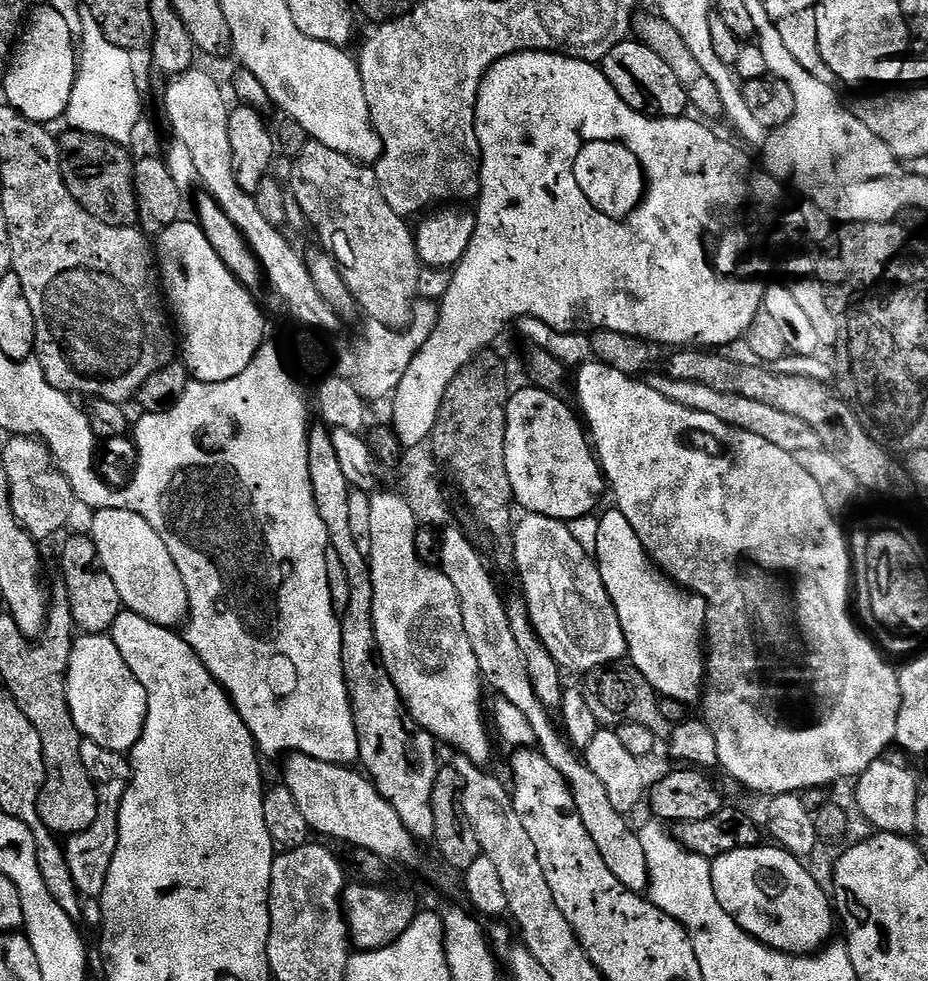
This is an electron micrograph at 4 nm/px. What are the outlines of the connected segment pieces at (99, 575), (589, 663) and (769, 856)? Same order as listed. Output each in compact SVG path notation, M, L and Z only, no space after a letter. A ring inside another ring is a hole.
M91 535L72 536L65 542L64 549L60 552L60 568L64 571L62 583L68 591L75 627L84 634L111 633L112 624L122 611L120 595L118 590L114 590L114 582L110 582L97 561Z
M524 514L521 515L521 517L521 520L519 517L518 523L515 525L512 538L512 545L514 546L514 568L515 571L520 571L520 584L524 587L524 589L522 589L522 595L528 604L528 616L532 620L533 626L538 629L540 641L543 642L545 650L560 663L561 669L568 671L569 668L572 672L585 672L585 674L591 674L598 668L606 668L617 662L623 661L628 655L626 638L624 637L622 626L618 622L618 614L608 598L608 591L602 582L602 574L596 569L595 559L593 559L589 553L588 556L584 553L583 546L572 537L572 532L568 529L571 527L569 527L565 521L546 518L545 516L533 516L531 514Z
M779 846L748 847L732 850L712 860L712 881L716 901L738 922L747 936L762 942L767 948L788 952L792 956L811 956L833 939L834 904L829 893L803 868L802 860Z

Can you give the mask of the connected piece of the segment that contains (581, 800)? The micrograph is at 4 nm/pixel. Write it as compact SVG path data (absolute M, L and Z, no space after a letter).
M449 526L443 529L444 537L440 540L439 567L454 584L454 590L458 596L460 609L462 610L462 626L466 626L466 638L470 638L470 646L474 648L474 658L478 658L480 675L483 683L493 688L495 695L507 700L511 705L518 706L522 714L530 722L531 729L536 737L535 747L558 770L569 791L574 798L576 812L582 818L590 838L594 838L594 846L598 846L598 854L606 862L610 874L622 882L630 892L641 894L648 891L648 867L646 866L646 854L642 851L642 842L635 827L627 824L626 816L611 805L607 797L607 790L595 774L588 769L585 761L573 750L565 740L561 729L552 725L549 709L538 702L534 694L530 674L526 674L526 662L524 652L518 650L518 642L514 642L514 634L510 630L508 615L504 609L506 600L496 589L488 568L484 565L482 557L476 553L474 545L468 541L468 536L457 526Z

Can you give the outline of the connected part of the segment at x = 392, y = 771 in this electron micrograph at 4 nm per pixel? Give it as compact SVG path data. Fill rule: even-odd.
M316 422L309 427L308 430L308 461L310 462L310 482L314 490L314 502L318 506L318 514L322 518L322 522L326 522L328 527L328 542L331 551L340 559L340 564L344 567L344 572L348 575L348 605L342 608L342 670L344 671L344 682L348 686L348 701L352 703L352 717L354 718L354 726L359 736L372 736L372 749L378 750L378 764L380 760L380 780L378 779L378 787L382 798L386 798L390 802L390 806L394 806L394 810L398 810L398 818L402 818L402 822L410 830L410 834L414 837L420 832L418 824L424 822L426 826L434 826L434 810L426 808L426 802L432 802L432 798L426 798L426 794L432 794L434 790L434 778L438 771L438 763L436 764L436 747L437 741L430 735L426 729L422 729L422 734L414 734L410 738L416 738L416 752L408 752L412 754L412 758L418 760L418 770L414 768L414 772L408 768L406 762L406 738L408 732L404 732L406 728L410 728L410 718L412 715L408 713L404 707L398 690L394 686L394 682L390 678L390 674L385 668L380 672L376 672L378 666L370 664L370 652L374 653L374 660L380 660L380 653L376 651L376 631L374 630L374 622L372 621L372 572L368 569L368 557L363 556L354 544L353 535L350 534L349 525L349 503L350 496L354 491L353 487L348 484L346 477L342 474L341 463L338 462L336 451L334 451L334 442L332 441L332 433L323 423ZM398 714L406 714L406 718L398 718Z

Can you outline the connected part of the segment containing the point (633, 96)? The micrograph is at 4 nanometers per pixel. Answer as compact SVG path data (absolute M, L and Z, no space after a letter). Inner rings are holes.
M629 38L614 46L610 54L606 54L602 67L618 98L634 111L657 118L680 118L687 113L684 111L689 111L688 95L674 70L670 70L670 66L666 66L650 46L641 44L639 40Z

